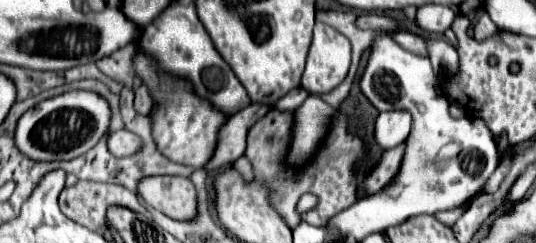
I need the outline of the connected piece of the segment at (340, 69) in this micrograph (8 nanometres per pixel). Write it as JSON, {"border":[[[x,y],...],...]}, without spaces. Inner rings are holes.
{"border":[[[316,23],[302,87],[310,93],[328,93],[342,83],[350,67],[350,43],[336,29]]]}

